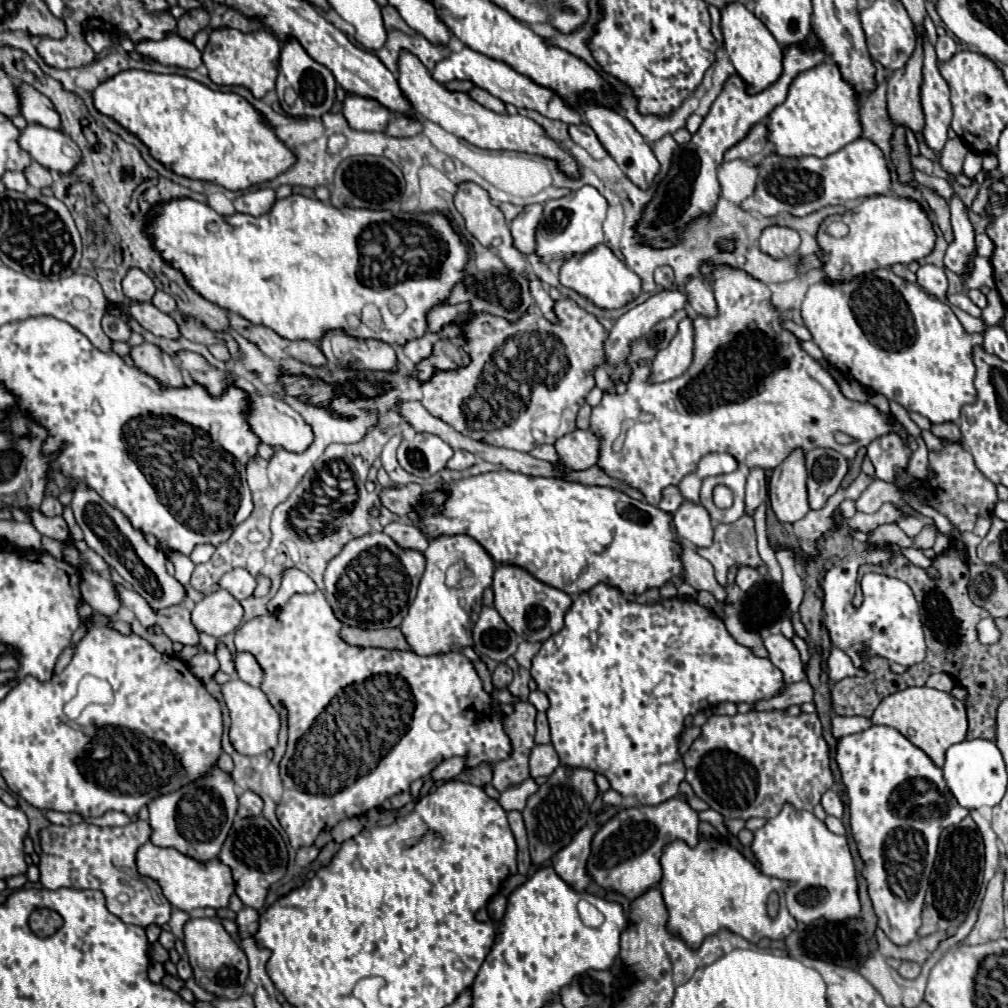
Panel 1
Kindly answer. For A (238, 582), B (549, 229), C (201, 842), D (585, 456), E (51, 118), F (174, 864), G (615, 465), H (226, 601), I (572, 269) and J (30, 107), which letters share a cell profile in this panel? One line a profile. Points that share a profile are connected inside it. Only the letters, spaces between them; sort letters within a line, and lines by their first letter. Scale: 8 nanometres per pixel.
A
B
C
D
E J
F
G
H
I

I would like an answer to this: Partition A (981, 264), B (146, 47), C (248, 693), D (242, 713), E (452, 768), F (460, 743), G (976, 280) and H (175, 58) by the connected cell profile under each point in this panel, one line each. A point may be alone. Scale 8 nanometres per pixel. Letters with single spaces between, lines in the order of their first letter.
A G
B H
C D
E
F

